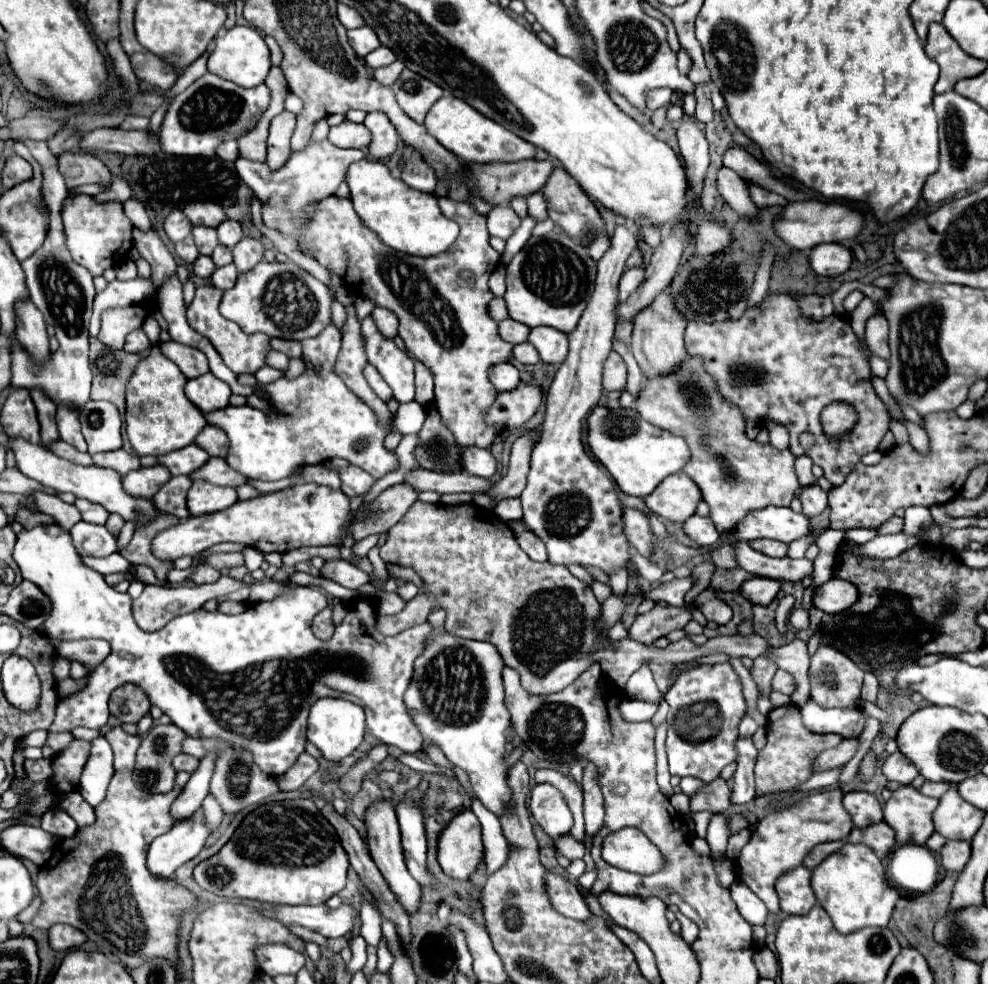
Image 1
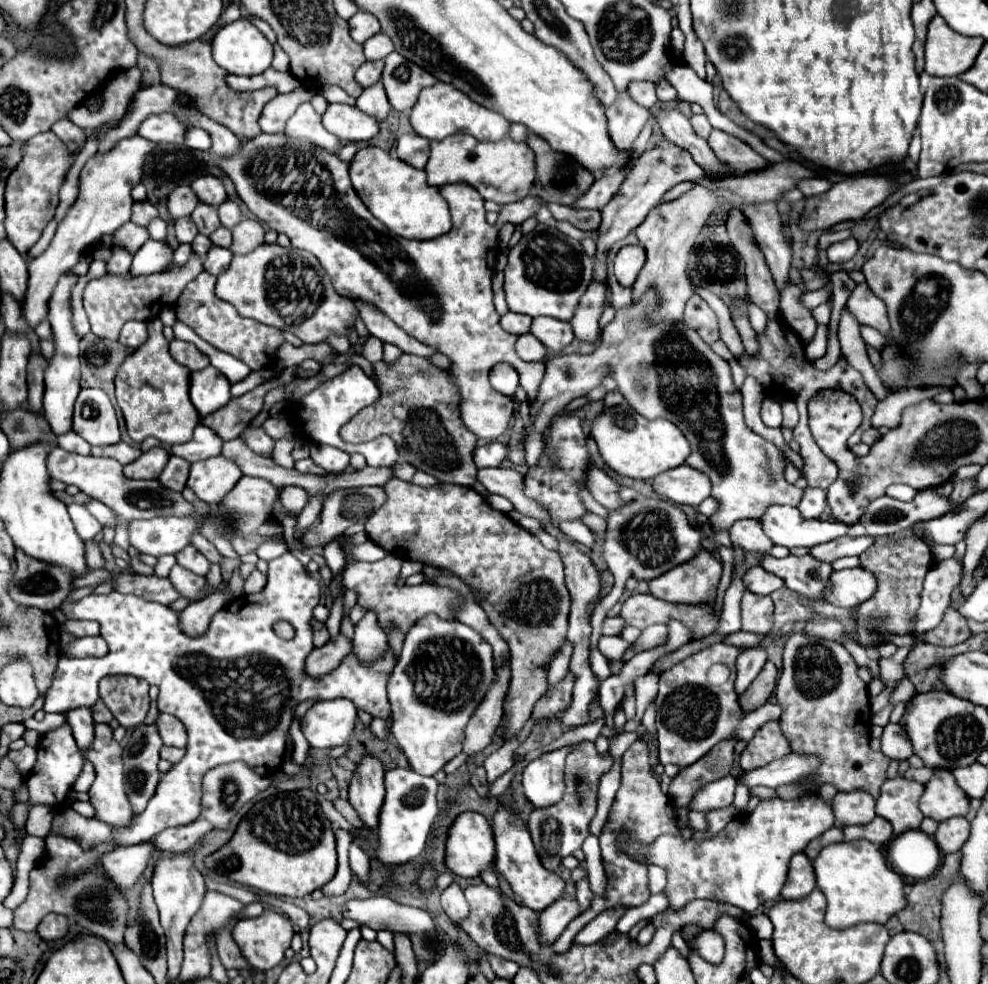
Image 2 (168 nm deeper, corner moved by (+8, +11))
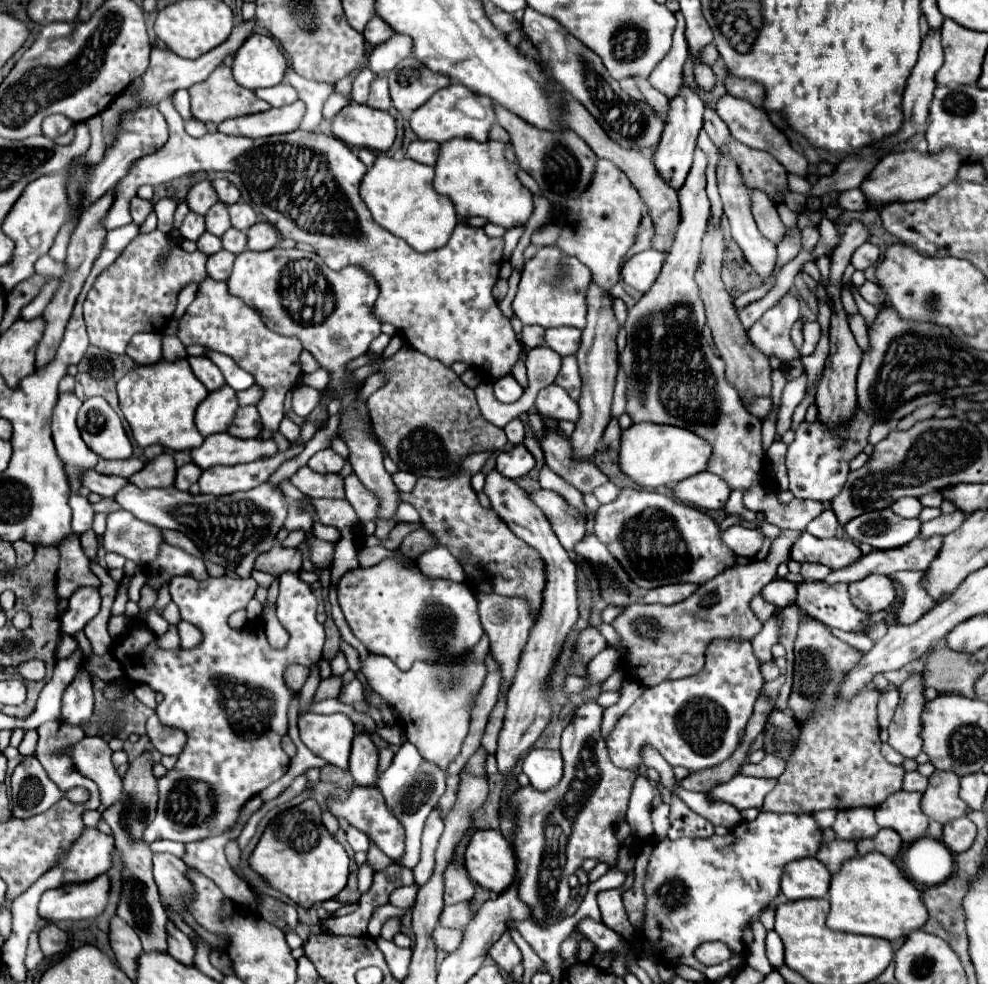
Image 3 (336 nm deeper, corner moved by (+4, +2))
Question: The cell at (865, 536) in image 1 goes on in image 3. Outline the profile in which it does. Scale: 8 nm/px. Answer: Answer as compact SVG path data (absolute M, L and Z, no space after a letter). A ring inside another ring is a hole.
M804 532L792 548L792 560L824 564L830 570L846 568L858 562L858 558L862 558L862 552L852 540L840 540L840 538L820 540L810 536L808 532Z

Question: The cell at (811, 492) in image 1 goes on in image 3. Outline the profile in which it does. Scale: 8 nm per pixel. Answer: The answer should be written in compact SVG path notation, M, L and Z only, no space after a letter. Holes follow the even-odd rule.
M826 508L818 518L814 518L806 532L810 532L814 538L834 538L838 530L838 520L830 508Z

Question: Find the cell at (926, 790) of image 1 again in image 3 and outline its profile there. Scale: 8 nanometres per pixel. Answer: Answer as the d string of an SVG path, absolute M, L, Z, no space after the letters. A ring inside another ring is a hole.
M906 772L904 776L904 790L908 792L924 792L928 786L928 778L924 778L920 772Z

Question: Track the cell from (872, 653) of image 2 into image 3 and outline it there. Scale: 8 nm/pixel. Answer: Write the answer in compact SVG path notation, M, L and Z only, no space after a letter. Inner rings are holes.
M890 684L890 688L886 692L882 692L882 698L878 702L878 722L880 722L880 728L888 728L892 716L894 716L894 710L898 706L898 690L896 686Z

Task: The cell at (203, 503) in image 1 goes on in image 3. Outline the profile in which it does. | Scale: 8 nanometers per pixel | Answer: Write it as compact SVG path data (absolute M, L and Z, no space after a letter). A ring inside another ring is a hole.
M288 448L286 452L278 452L278 454L270 456L270 458L256 460L256 462L248 462L248 464L234 464L234 466L222 466L222 464L218 464L218 466L212 466L212 468L204 470L202 476L200 476L200 480L198 480L200 492L202 492L202 494L222 496L222 494L238 492L238 490L250 490L250 488L254 488L254 486L266 482L266 480L280 468L282 462L286 462L286 460L292 458L292 456L296 456L298 452L302 452L302 450L298 450L298 448Z

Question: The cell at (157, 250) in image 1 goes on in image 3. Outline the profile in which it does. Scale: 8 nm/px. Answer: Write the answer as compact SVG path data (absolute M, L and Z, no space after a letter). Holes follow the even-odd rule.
M138 196L130 202L130 214L132 214L134 224L142 224L150 212L152 212L152 202L142 200Z

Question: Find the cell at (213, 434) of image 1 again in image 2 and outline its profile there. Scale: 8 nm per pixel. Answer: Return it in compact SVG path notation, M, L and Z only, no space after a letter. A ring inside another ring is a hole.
M266 381L242 397L230 399L228 405L210 413L210 417L204 417L200 423L214 429L214 433L218 433L224 441L236 439L242 429L262 411L262 399L272 389L272 385L274 383Z

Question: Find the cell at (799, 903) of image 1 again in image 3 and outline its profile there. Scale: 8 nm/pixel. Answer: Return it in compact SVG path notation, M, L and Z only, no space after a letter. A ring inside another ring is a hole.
M800 858L786 864L780 890L788 900L824 898L830 888L832 874L818 862L818 858Z

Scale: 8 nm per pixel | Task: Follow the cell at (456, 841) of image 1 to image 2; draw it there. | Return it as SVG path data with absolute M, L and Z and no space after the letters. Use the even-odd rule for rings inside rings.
M472 811L460 813L448 829L444 861L448 871L460 877L478 877L480 871L488 869L490 863L494 861L494 835L490 821L480 813L472 813Z

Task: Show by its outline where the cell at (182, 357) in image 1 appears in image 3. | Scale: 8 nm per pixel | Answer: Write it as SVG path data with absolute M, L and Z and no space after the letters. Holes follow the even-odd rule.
M190 356L188 362L190 362L194 374L198 376L198 380L204 382L210 392L220 390L226 384L222 372L218 370L218 366L214 366L214 362L210 362L208 358L204 358L204 356L198 356L198 358L196 356Z

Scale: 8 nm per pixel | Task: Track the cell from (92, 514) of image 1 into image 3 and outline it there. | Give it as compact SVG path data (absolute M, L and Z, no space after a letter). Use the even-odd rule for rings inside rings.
M116 510L108 516L108 528L102 536L106 552L116 552L142 566L156 558L160 544L160 528L134 518L126 510Z

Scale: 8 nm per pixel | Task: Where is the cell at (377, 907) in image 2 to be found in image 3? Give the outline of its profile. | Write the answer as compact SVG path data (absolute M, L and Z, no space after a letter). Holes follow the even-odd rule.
M436 926L434 930L434 940L438 948L446 952L458 950L458 946L462 944L462 938L464 938L464 930L452 930L452 928L442 928L442 926Z

